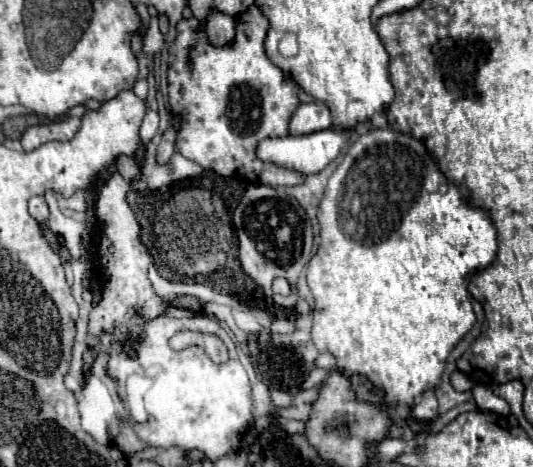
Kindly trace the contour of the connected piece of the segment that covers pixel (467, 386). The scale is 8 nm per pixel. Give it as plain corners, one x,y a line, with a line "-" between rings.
459,370
453,372
450,382
454,389
460,392
470,390
473,387
473,383

